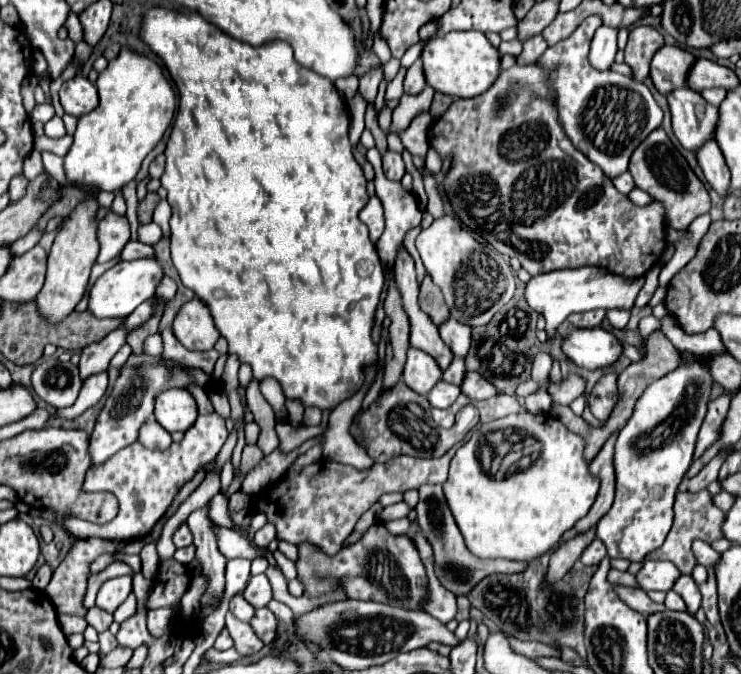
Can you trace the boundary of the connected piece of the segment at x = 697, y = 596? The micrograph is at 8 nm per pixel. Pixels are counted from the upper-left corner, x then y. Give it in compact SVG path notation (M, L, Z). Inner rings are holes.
M679 576L679 578L675 580L675 584L673 584L673 590L685 600L687 610L689 610L691 614L695 614L697 608L701 606L701 592L699 592L695 580L693 580L691 576Z

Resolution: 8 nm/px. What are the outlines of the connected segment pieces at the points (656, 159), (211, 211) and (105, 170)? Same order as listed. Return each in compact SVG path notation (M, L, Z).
M657 128L649 138L645 138L631 156L629 172L637 184L637 188L649 192L655 200L659 200L665 208L665 220L675 230L685 230L689 224L711 210L711 198L703 182L695 176L687 160L673 146L663 128Z
M163 6L149 8L141 20L139 40L163 60L179 92L179 108L165 148L165 172L161 176L161 186L167 190L167 202L173 210L169 220L171 256L181 276L181 282L191 288L197 298L207 302L217 330L229 342L229 352L237 354L241 362L251 364L253 376L257 380L273 376L281 382L287 398L299 398L305 406L317 406L321 410L335 408L339 402L347 400L361 388L363 368L377 360L377 348L371 340L371 328L383 288L383 270L375 244L369 240L369 232L359 220L359 212L367 206L369 196L365 192L367 180L363 176L363 168L357 164L347 138L349 110L345 100L339 96L337 88L329 80L317 76L315 72L309 72L307 68L301 68L295 62L293 48L287 42L271 40L255 48L221 32L217 26L203 20L197 10L183 12Z
M121 48L119 56L115 60L111 60L109 66L99 74L97 90L99 90L99 106L93 112L83 114L79 118L77 130L73 134L75 140L73 140L67 156L63 158L65 160L63 168L65 168L67 182L79 190L83 186L95 186L97 190L119 192L125 184L129 184L137 176L143 158L161 142L161 138L175 114L175 104L177 104L175 92L169 86L169 82L165 80L157 62L153 62L145 56L139 56L139 54L131 52L129 48Z

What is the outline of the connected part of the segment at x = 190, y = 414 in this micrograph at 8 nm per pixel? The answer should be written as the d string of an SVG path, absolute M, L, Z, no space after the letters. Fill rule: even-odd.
M171 388L157 396L153 414L165 430L185 432L197 420L197 404L185 388Z

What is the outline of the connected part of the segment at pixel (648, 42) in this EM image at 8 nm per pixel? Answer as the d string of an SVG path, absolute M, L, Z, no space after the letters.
M635 26L629 32L625 46L625 62L633 68L635 80L649 78L649 62L659 48L663 48L663 36L651 26Z

